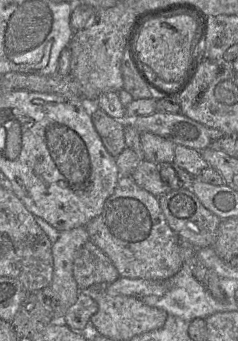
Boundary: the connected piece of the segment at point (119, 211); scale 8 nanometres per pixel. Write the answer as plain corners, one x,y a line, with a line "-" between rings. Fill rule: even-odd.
120,176
102,212
85,229
89,240
104,252
120,277
165,281
182,267
180,238
169,227
158,197
138,186
130,176

